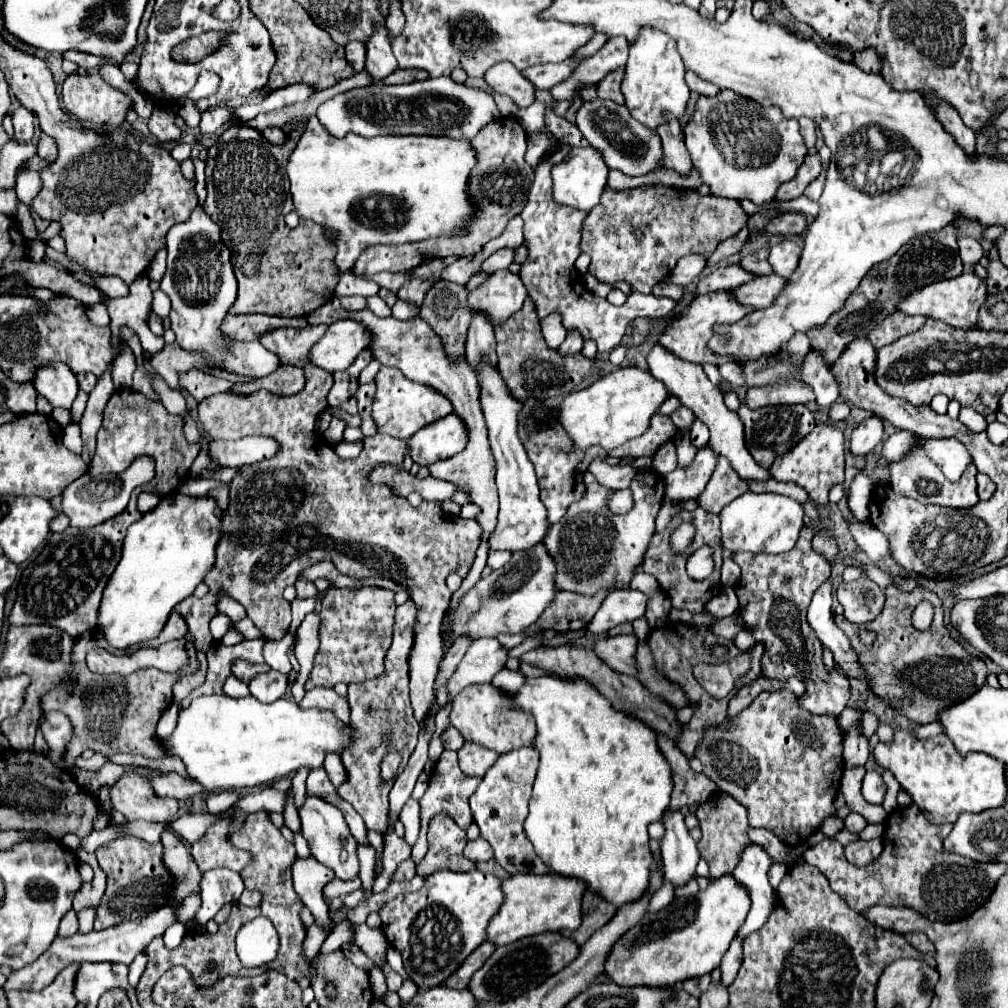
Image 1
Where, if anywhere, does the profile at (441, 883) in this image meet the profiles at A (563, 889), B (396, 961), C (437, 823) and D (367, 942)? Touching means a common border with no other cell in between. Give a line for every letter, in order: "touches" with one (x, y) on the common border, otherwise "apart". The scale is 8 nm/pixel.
A: touches (497, 911)
B: touches (402, 959)
C: touches (449, 870)
D: touches (384, 935)

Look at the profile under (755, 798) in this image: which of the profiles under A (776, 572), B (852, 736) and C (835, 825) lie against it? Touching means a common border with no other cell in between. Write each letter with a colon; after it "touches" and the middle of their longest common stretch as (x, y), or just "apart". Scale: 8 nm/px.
A: touches (811, 712)
B: touches (842, 751)
C: touches (825, 819)

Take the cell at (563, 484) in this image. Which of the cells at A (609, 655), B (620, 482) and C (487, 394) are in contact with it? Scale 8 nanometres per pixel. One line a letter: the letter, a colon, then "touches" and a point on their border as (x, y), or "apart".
A: apart
B: touches (593, 459)
C: touches (535, 474)

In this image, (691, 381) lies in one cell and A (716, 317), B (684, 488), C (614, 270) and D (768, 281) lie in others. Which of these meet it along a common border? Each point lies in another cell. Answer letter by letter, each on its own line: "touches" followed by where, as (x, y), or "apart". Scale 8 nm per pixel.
A: touches (678, 356)
B: touches (713, 449)
C: apart
D: apart

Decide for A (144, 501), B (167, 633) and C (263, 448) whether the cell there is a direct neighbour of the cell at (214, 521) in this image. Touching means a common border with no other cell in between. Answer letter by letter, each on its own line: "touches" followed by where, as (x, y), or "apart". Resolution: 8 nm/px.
A: touches (153, 508)
B: touches (164, 624)
C: apart

